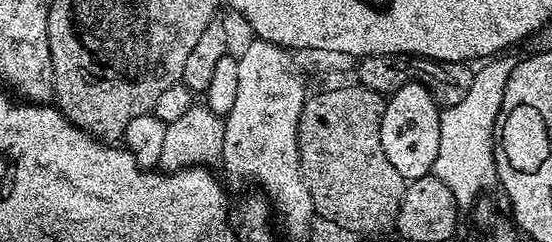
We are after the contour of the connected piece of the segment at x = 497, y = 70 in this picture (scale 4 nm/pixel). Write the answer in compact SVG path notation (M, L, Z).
M502 54L481 63L475 71L467 97L456 106L441 111L440 147L433 173L450 188L460 206L473 205L485 191L483 189L493 185L497 179L498 116L503 105L504 88L518 61L516 56L510 55Z

